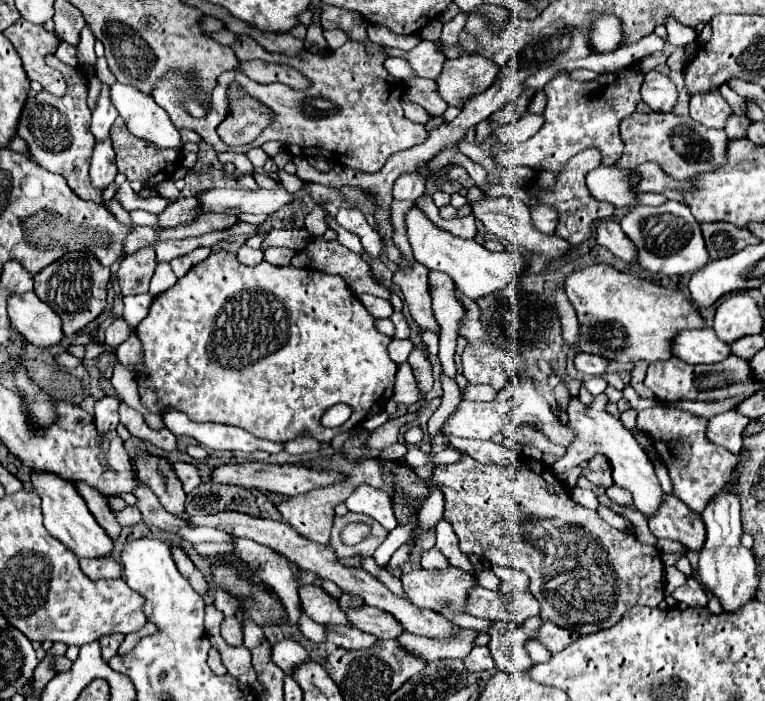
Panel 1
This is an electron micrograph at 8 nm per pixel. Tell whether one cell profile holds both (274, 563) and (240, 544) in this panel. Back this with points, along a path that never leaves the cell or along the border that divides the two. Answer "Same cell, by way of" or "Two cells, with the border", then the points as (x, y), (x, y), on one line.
Same cell, by way of (274, 561)

